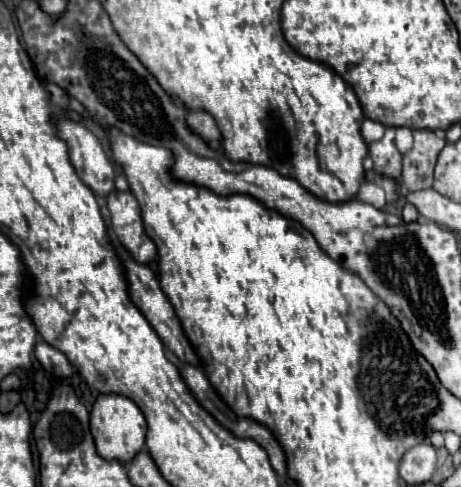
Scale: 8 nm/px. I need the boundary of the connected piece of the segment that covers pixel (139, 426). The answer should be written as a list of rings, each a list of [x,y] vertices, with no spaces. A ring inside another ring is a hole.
[[[101,394],[91,410],[91,434],[95,438],[95,448],[97,454],[101,454],[101,458],[127,464],[145,446],[147,422],[143,412],[131,398],[119,394]]]

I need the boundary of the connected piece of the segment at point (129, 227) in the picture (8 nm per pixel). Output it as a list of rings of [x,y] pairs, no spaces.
[[[111,190],[107,196],[107,206],[111,212],[111,230],[117,242],[141,264],[149,264],[155,256],[155,244],[145,234],[141,208],[131,190]]]

